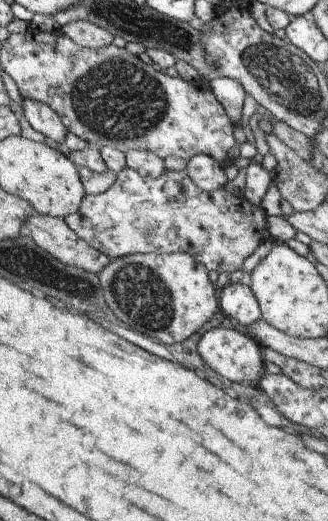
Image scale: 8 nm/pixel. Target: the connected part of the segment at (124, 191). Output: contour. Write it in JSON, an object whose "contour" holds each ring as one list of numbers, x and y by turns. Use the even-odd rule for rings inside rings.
{"contour":[[126,166,117,174,116,182,108,190,99,195,86,194,78,212,63,219,82,240,110,259,146,253,188,253,205,264,207,269,218,273,233,273,242,269,244,260,260,246,260,242,270,236,264,228,267,214,264,214,262,207,251,205,242,194,230,193,224,187,210,192,202,190,186,174,186,168,179,171,165,170,158,178,150,178]]}

